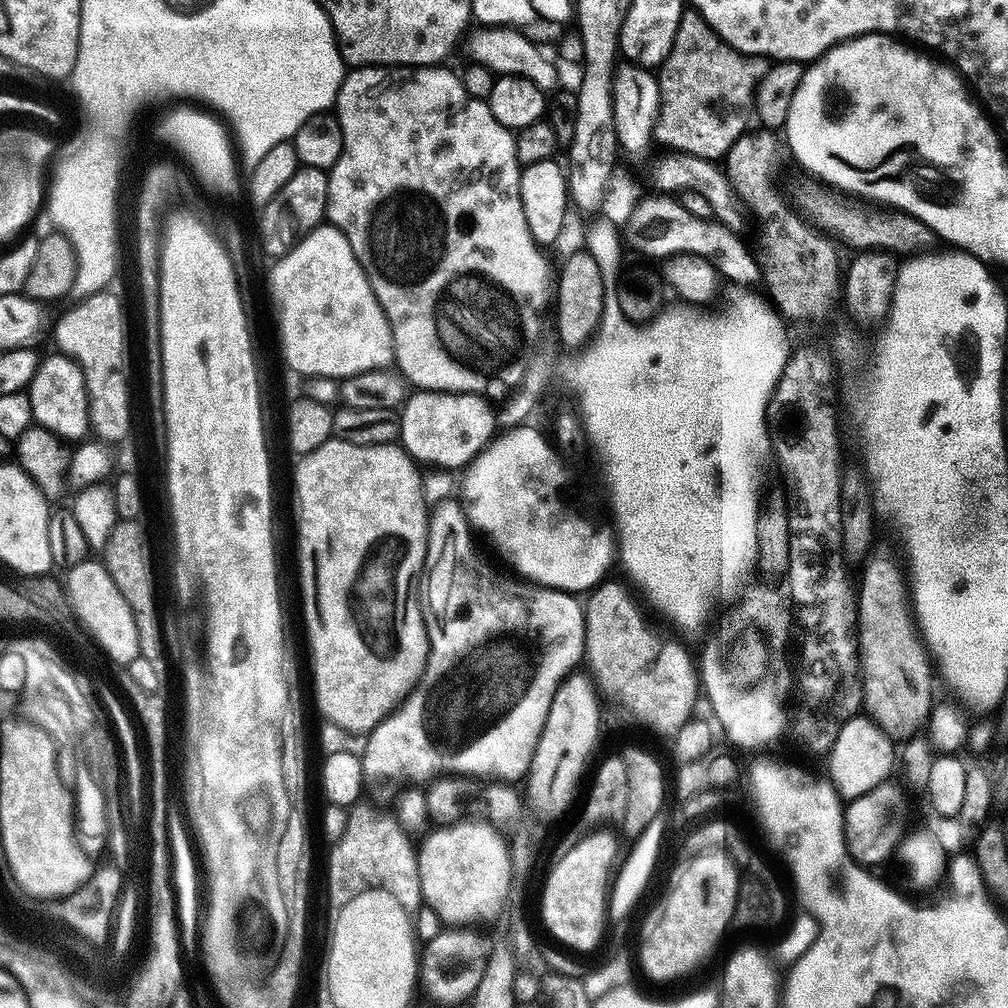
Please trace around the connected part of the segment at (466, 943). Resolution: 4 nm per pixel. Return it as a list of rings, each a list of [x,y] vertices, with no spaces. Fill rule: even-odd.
[[[448,926],[437,931],[435,938],[423,945],[419,957],[419,983],[425,984],[434,995],[448,1004],[466,1001],[476,991],[485,973],[489,950],[489,937],[475,932],[472,926]]]

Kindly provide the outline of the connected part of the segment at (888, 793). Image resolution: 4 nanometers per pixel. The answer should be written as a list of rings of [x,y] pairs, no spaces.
[[[892,783],[879,784],[874,786],[874,790],[866,790],[866,794],[847,801],[844,810],[844,841],[849,856],[861,866],[873,866],[890,859],[894,854],[896,856],[909,835],[908,819],[912,816],[912,808],[904,793],[905,785]]]

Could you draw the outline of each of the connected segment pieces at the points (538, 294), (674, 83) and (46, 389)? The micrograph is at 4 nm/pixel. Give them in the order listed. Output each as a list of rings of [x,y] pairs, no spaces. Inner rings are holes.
[[[381,66],[379,68],[353,68],[345,75],[343,82],[340,84],[334,105],[335,118],[342,126],[342,154],[338,154],[338,162],[334,162],[334,166],[328,172],[328,211],[326,220],[327,223],[331,224],[333,228],[337,228],[344,235],[346,242],[350,242],[350,250],[354,250],[354,258],[358,258],[358,262],[374,290],[374,298],[378,298],[378,302],[390,322],[394,364],[409,385],[429,392],[472,392],[475,396],[483,396],[489,401],[500,402],[522,382],[523,375],[526,374],[527,367],[530,366],[530,360],[534,358],[541,347],[539,344],[540,339],[544,336],[544,319],[547,316],[549,319],[550,305],[554,300],[554,268],[548,265],[548,260],[544,257],[545,249],[537,244],[536,239],[532,237],[530,232],[530,226],[526,224],[526,210],[522,210],[522,194],[520,193],[522,166],[518,162],[518,150],[516,149],[516,138],[513,129],[502,126],[502,122],[498,122],[498,118],[494,118],[487,99],[471,97],[466,92],[461,77],[456,72],[455,74],[447,72],[446,69],[447,67],[444,66],[425,66],[422,68]]]
[[[685,11],[674,34],[670,54],[658,69],[660,115],[656,118],[655,143],[665,144],[668,147],[665,149],[672,152],[685,152],[713,162],[727,156],[730,146],[738,142],[743,132],[749,131],[748,119],[753,119],[760,83],[766,78],[769,67],[768,57],[747,56],[745,52],[734,50],[700,17],[699,12]]]
[[[63,354],[45,355],[26,389],[32,407],[32,419],[65,442],[80,442],[89,435],[88,391],[82,370]]]

